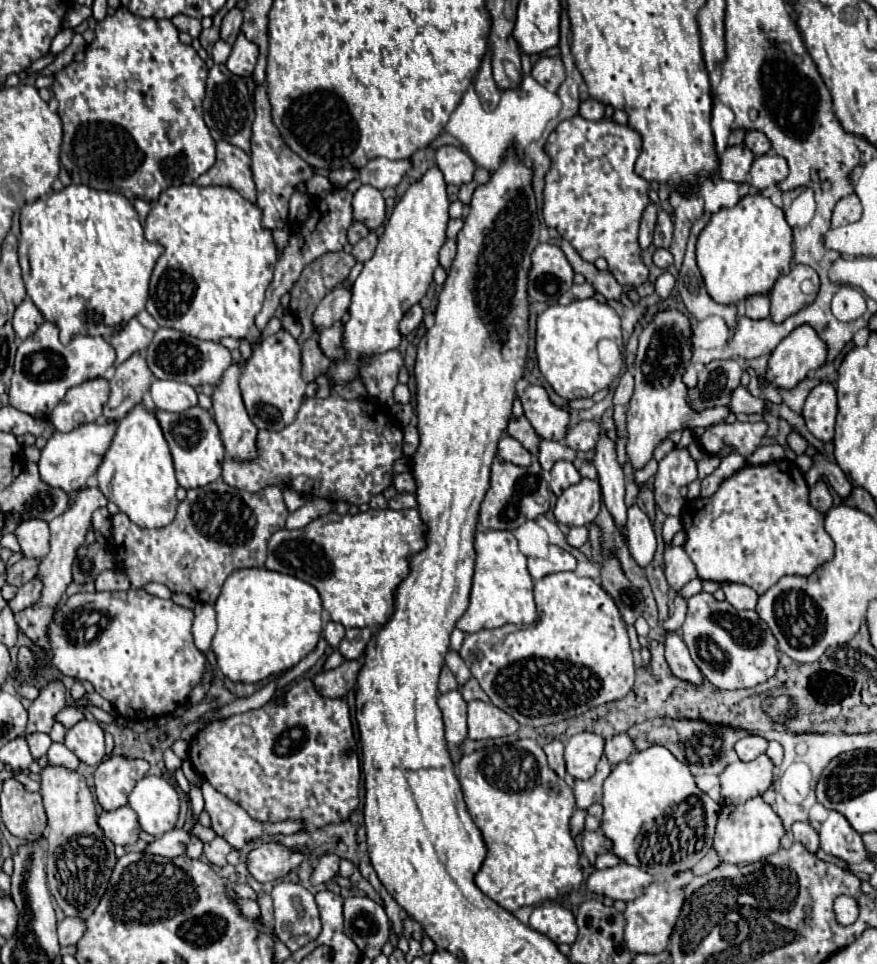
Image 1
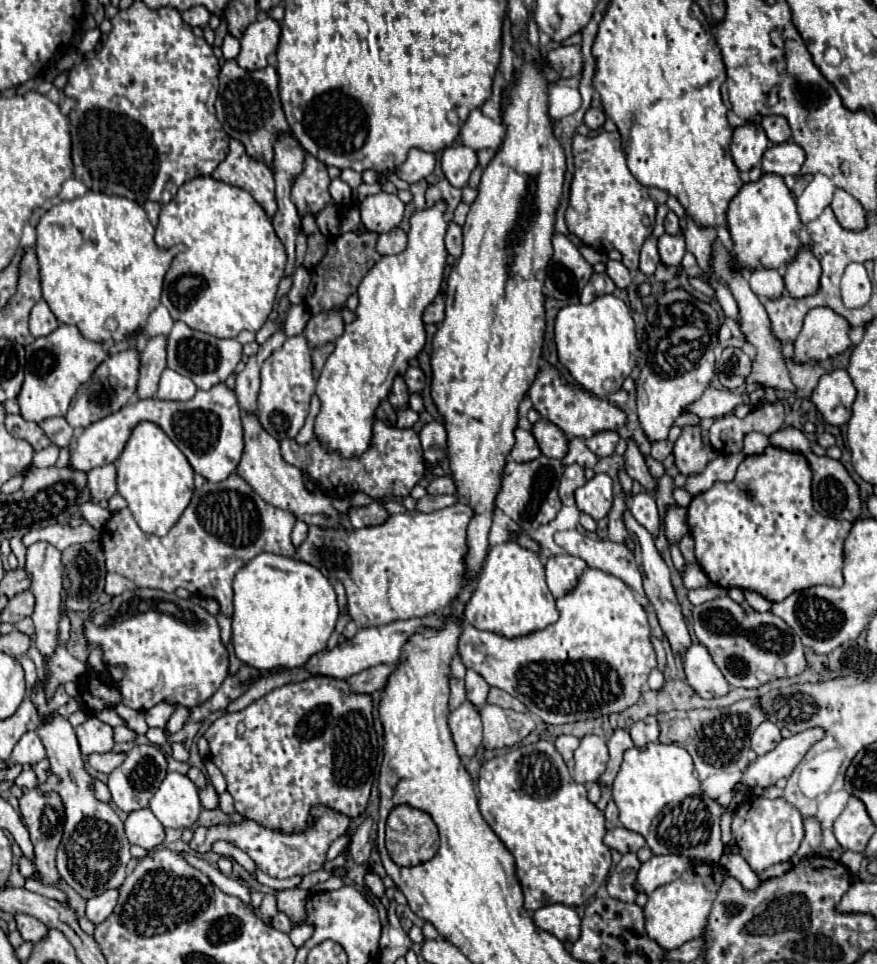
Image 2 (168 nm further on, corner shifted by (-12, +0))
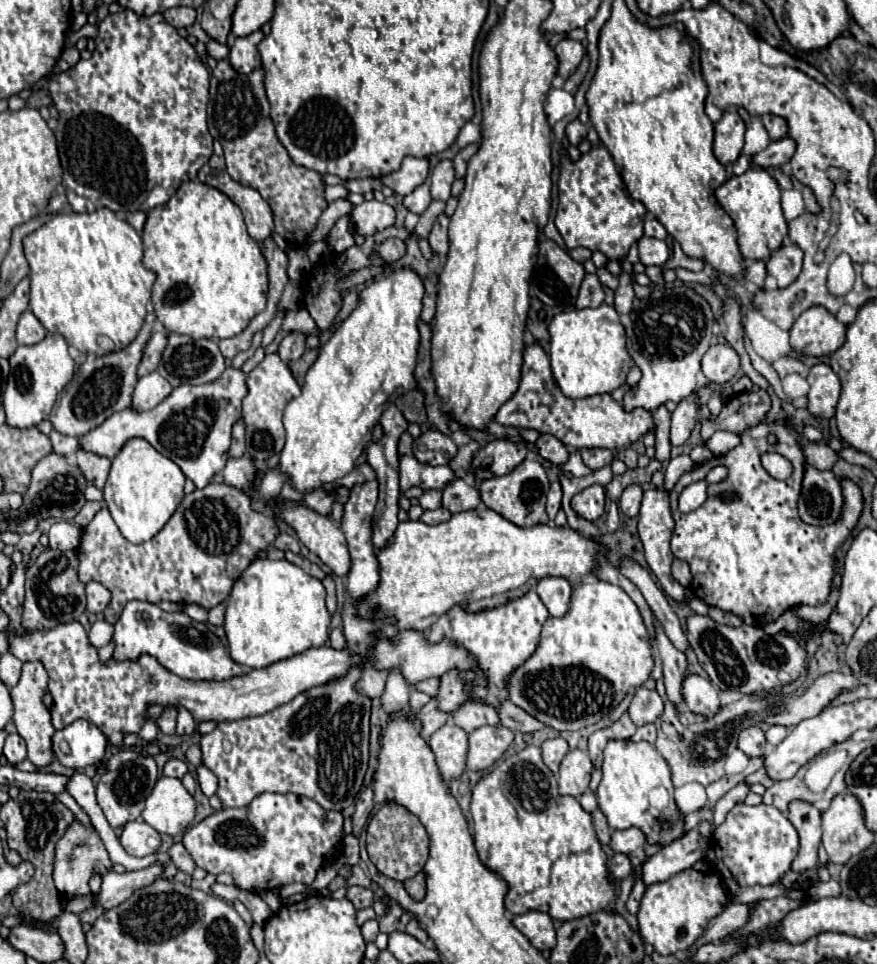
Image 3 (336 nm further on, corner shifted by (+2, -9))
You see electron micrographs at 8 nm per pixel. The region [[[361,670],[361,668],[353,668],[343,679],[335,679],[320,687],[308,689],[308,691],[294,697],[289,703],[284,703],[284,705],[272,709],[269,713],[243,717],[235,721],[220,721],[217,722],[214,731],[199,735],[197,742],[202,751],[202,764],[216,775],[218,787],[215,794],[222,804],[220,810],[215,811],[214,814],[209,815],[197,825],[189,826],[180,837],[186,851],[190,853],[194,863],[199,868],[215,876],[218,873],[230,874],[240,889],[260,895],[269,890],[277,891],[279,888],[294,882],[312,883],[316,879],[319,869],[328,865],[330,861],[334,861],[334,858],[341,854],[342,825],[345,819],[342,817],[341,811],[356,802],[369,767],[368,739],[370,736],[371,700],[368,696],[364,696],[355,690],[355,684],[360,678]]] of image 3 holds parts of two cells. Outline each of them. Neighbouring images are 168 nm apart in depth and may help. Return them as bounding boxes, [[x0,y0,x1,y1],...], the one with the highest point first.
[[197,668,371,812],[180,792,344,895]]

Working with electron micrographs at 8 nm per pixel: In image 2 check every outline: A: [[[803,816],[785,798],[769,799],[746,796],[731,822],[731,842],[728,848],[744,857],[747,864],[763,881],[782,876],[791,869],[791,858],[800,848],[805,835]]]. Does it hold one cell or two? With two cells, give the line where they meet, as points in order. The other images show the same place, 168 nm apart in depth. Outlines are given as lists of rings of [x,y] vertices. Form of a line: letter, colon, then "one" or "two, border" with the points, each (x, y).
A: two, border (790, 861), (774, 864), (759, 875)

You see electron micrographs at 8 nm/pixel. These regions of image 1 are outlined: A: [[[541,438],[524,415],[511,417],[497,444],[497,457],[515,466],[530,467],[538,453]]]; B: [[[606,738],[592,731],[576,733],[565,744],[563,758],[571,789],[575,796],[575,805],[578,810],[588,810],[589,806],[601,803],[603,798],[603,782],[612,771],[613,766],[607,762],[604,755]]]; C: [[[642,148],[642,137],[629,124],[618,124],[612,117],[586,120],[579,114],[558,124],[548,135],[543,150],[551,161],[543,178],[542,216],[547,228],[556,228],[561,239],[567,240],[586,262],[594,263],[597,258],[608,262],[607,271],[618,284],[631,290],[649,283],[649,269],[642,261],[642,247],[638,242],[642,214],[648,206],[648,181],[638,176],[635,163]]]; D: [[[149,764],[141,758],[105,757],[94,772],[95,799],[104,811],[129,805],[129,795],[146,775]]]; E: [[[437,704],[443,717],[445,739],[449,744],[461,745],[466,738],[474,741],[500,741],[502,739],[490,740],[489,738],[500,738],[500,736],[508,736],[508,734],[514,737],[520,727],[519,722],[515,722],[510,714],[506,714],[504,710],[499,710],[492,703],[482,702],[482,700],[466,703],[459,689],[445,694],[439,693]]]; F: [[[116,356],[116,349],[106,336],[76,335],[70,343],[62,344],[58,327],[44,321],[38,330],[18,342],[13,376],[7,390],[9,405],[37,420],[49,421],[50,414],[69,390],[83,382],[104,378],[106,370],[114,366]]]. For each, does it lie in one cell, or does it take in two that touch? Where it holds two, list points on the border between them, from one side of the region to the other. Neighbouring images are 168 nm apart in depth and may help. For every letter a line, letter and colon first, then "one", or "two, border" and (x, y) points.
A: two, border (505, 433), (517, 439), (534, 455)
B: two, border (603, 754), (593, 774), (585, 779), (572, 779)
C: one
D: one
E: two, border (467, 703), (466, 720), (467, 737)
F: one

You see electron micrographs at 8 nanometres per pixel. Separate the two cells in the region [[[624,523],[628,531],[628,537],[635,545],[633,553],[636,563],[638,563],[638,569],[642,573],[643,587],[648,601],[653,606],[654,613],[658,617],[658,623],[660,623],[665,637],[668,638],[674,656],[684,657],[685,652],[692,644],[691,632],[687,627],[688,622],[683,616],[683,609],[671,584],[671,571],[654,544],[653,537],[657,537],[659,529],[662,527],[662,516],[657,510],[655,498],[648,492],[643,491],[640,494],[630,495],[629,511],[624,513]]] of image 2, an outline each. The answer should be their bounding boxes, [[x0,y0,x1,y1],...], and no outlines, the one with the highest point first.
[[629,492,662,537],[624,511,692,657]]

